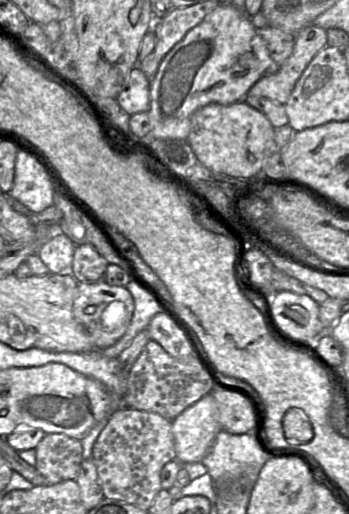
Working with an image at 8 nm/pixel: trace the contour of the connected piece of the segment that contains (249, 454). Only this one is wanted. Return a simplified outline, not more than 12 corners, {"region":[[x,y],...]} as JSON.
{"region":[[221,430],[202,463],[216,484],[252,490],[276,457],[259,430]]}

